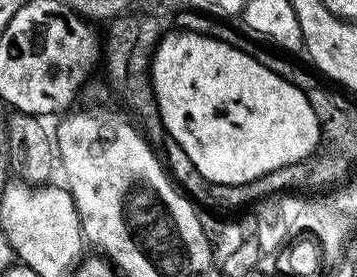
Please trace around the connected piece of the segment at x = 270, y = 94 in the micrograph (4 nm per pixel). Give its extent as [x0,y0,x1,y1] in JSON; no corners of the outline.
[150,30,322,185]

